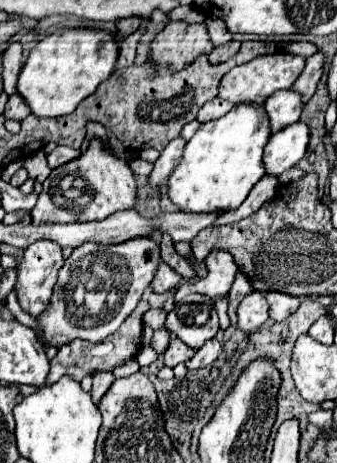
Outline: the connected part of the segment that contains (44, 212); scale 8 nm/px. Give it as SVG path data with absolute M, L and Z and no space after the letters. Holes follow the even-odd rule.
M98 137L90 139L86 151L80 153L80 157L52 169L52 173L44 181L44 189L38 195L38 203L32 209L32 223L74 223L74 221L100 221L106 219L108 215L134 207L134 197L136 197L136 183L134 183L134 173L130 171L128 163L118 159L110 149L106 149L104 141ZM74 175L86 181L86 195L66 201L66 195L58 195L58 179Z

